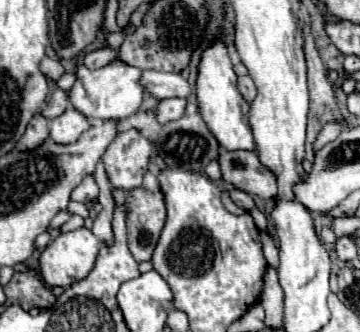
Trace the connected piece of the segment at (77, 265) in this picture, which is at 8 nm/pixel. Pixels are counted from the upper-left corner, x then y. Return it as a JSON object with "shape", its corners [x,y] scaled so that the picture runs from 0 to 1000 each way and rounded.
{"shape":[[[217,687],[167,705],[111,765],[111,831],[128,861],[189,867],[244,831],[272,765],[278,723],[244,693]]]}

